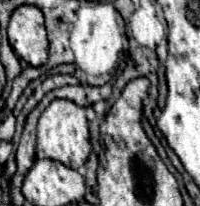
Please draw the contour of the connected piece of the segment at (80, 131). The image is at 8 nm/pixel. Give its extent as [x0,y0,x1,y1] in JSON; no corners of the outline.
[36,99,92,169]

